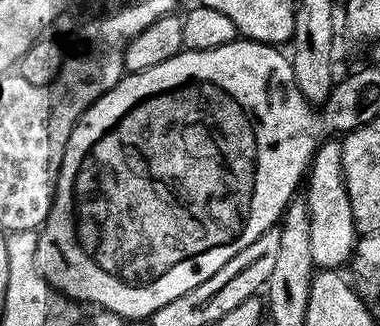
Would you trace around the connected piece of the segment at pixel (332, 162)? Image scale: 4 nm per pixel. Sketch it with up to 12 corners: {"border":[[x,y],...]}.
{"border":[[322,142],[307,172],[311,257],[344,268],[359,238],[341,143]]}

